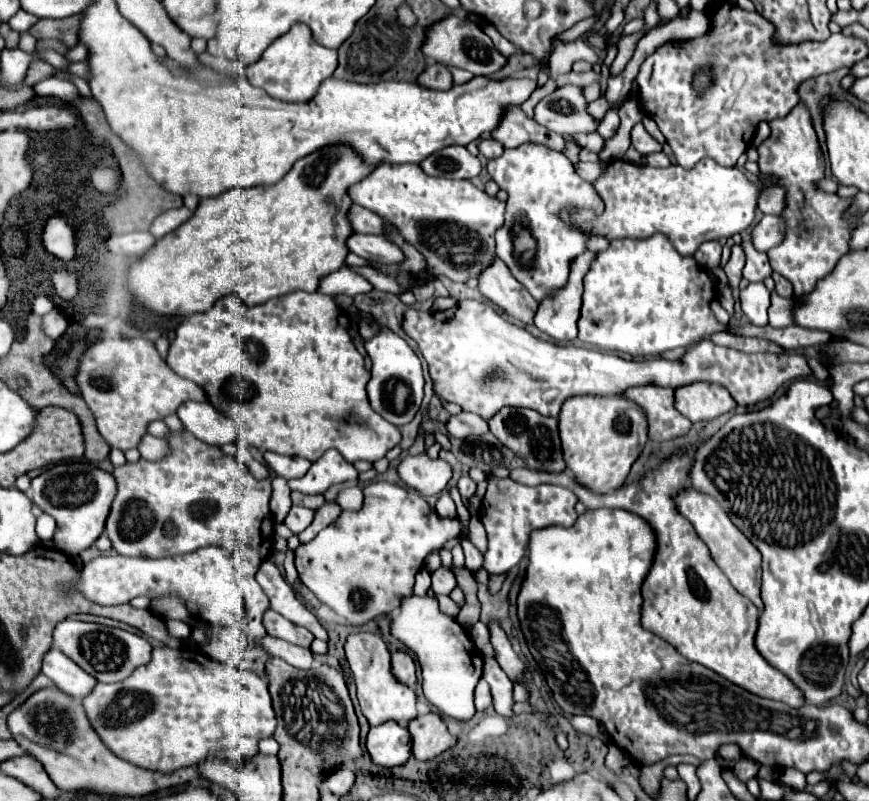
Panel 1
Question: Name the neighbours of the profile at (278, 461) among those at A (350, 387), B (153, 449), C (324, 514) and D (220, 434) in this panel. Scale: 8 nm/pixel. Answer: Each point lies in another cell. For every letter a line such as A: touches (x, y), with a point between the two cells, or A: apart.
A: touches (288, 454)
B: apart
C: apart
D: apart

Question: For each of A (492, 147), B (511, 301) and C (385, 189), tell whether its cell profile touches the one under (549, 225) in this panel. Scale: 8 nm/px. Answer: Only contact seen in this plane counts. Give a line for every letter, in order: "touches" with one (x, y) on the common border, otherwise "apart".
A: touches (498, 156)
B: touches (517, 279)
C: touches (498, 228)

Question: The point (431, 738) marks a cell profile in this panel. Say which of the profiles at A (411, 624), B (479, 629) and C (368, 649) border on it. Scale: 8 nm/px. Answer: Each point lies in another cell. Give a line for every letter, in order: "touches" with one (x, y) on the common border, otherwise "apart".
A: touches (439, 712)
B: apart
C: touches (412, 718)

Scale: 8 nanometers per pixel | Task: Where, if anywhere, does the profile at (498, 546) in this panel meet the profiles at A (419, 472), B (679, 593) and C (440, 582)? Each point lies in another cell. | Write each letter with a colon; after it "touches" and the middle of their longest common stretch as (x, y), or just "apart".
A: apart
B: touches (571, 490)
C: apart

